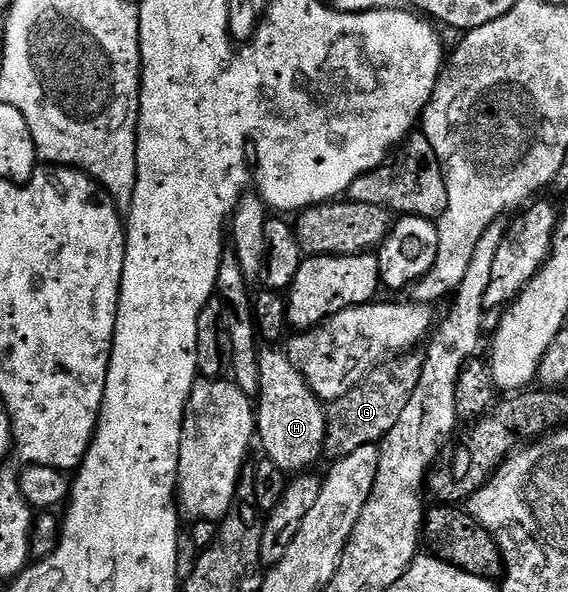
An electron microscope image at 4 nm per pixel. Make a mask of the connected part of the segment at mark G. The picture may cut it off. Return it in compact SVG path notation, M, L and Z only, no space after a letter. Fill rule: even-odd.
M411 351L376 365L344 397L326 406L326 456L331 456L331 459L344 457L357 451L357 447L382 441L386 433L393 431L393 423L401 419L401 411L405 411L405 403L409 403L409 395L417 391L417 383L421 379L423 357L417 354L418 352Z

